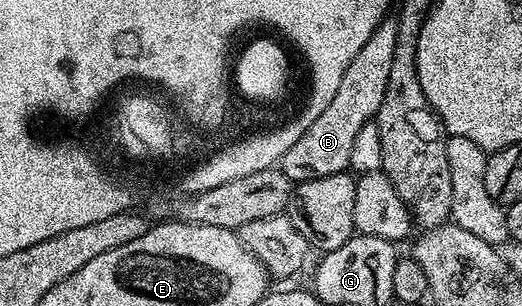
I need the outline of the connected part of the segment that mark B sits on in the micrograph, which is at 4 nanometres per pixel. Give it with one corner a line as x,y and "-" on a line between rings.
386,18
380,26
367,38
367,42
359,49
359,54
351,58
351,66
347,66
343,78
339,81
339,90
335,90
335,98
307,126
303,138
283,154
280,170
294,185
307,182
311,178
327,178
331,174
339,174
349,168
351,145
359,130
376,117
379,106
383,102
383,94
387,90
387,78
391,78
391,58
395,56
397,45
396,19

